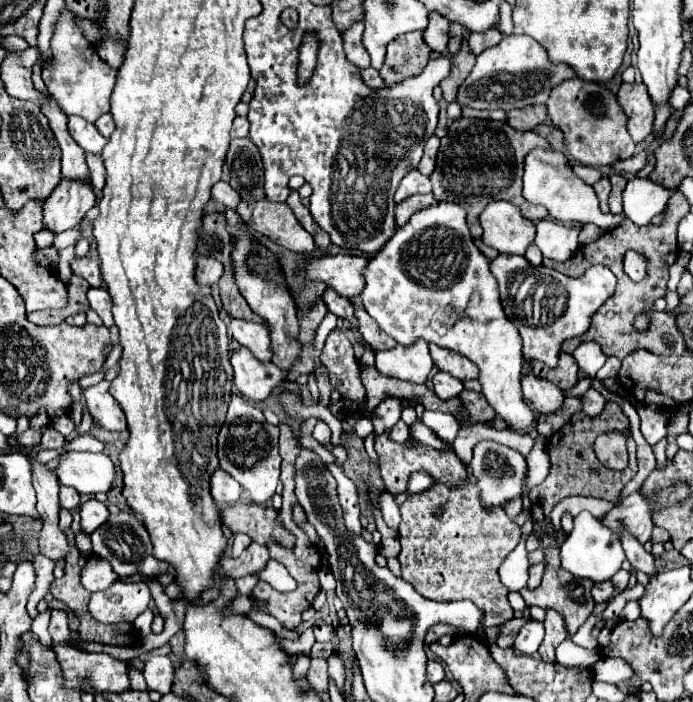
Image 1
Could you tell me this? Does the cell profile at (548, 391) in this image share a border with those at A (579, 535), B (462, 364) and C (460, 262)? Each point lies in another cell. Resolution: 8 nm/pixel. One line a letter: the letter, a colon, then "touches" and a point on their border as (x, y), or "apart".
A: apart
B: apart
C: touches (525, 399)

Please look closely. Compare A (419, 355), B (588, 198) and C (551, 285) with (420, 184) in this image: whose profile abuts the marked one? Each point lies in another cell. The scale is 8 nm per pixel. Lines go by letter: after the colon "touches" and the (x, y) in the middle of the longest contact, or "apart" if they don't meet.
A: apart
B: apart
C: apart

